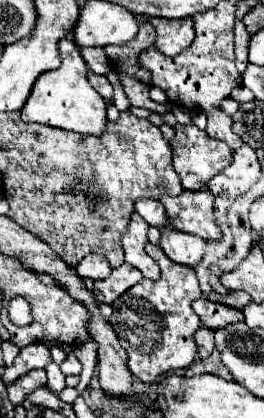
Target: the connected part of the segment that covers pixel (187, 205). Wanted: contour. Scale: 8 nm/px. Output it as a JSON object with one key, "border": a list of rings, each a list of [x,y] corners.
{"border":[[[184,190],[180,196],[162,196],[160,202],[166,206],[166,214],[168,218],[172,218],[176,224],[178,230],[184,230],[184,232],[190,232],[190,234],[196,234],[204,240],[218,240],[222,234],[220,230],[216,228],[216,220],[214,220],[214,196],[208,192],[208,190]]]}

